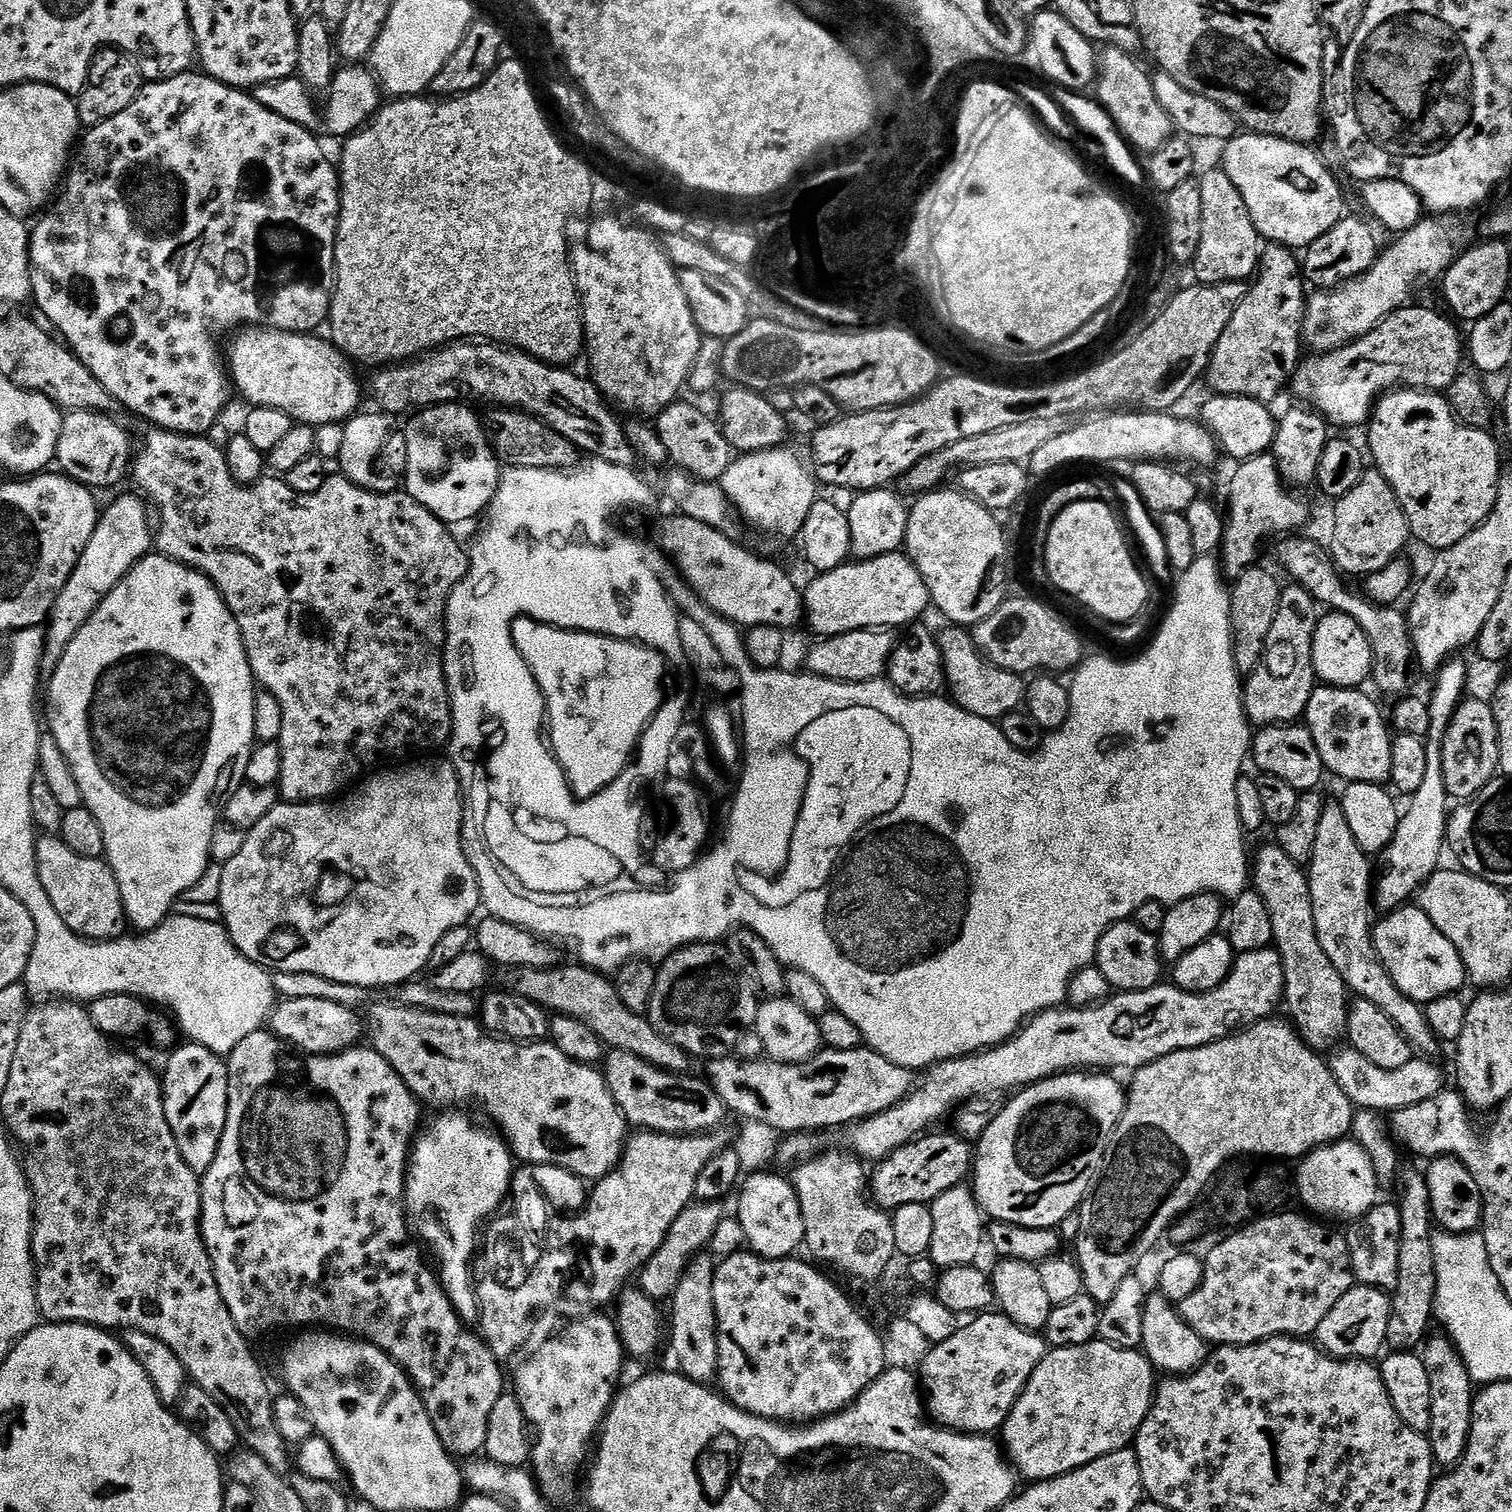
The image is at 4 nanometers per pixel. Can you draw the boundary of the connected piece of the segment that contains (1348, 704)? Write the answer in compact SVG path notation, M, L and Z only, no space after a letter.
M1318 686L1310 694L1310 702L1302 717L1303 723L1322 754L1322 762L1343 782L1387 785L1390 781L1390 750L1393 733L1380 708L1360 688Z

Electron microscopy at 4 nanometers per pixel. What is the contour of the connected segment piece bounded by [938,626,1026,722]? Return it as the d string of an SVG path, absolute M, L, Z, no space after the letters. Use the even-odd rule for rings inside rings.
M948 626L945 629L944 633L939 633L938 639L946 688L949 693L952 691L951 699L962 710L993 722L999 722L1006 714L1017 711L1024 702L1025 677L1019 672L994 667L978 651L971 635L963 627Z

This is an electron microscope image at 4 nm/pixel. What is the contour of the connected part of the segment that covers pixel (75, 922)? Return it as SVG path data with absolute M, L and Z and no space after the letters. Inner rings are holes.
M44 834L36 841L36 865L38 878L42 878L42 887L50 902L54 902L54 910L58 910L62 922L66 922L74 934L95 941L118 940L125 935L122 890L103 859L82 858L82 854L74 854L59 835Z

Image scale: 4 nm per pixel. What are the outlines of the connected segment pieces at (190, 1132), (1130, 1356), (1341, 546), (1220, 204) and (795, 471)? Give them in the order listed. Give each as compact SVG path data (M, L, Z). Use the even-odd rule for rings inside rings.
M191 1042L182 1044L171 1053L173 1056L162 1071L166 1122L170 1122L174 1142L178 1142L178 1150L182 1150L186 1166L203 1174L210 1170L210 1166L214 1166L222 1134L226 1130L228 1066L206 1046Z
M1102 1339L1091 1340L1088 1344L1082 1346L1066 1346L1065 1348L1052 1348L1040 1362L1032 1374L1030 1374L1020 1397L1014 1406L1012 1412L1006 1418L1002 1429L1002 1451L1010 1461L1013 1468L1021 1477L1024 1476L1028 1482L1039 1482L1042 1480L1053 1480L1062 1474L1072 1472L1076 1468L1086 1466L1090 1462L1094 1462L1098 1458L1102 1458L1111 1452L1117 1452L1123 1448L1129 1447L1135 1441L1138 1430L1142 1426L1142 1422L1146 1418L1148 1411L1152 1409L1152 1401L1156 1394L1156 1385L1158 1383L1157 1369L1153 1368L1147 1356L1143 1351L1135 1348L1115 1348L1110 1342Z
M1375 470L1365 471L1364 477L1346 498L1335 501L1336 517L1332 520L1330 559L1345 577L1367 578L1384 570L1410 541L1408 519L1386 478Z
M1220 166L1210 169L1205 176L1201 175L1199 181L1202 192L1202 238L1190 268L1196 271L1200 279L1197 281L1201 285L1251 281L1260 267L1262 237L1254 226L1254 218L1250 218L1250 210L1246 210L1242 194L1238 194L1238 186L1230 182Z
M777 446L774 448L767 448L761 452L746 452L740 455L737 455L733 459L730 466L726 466L726 474L722 474L722 478L719 480L719 486L729 502L731 502L732 507L736 510L736 515L745 525L748 524L752 528L757 528L760 532L777 532L780 536L792 536L792 538L799 537L802 526L806 522L806 514L810 514L810 510L813 506L816 505L818 499L818 493L816 493L816 488L818 489L818 481L815 476L812 475L809 465L806 463L805 457L804 460L795 452L794 449L788 448L789 446Z

